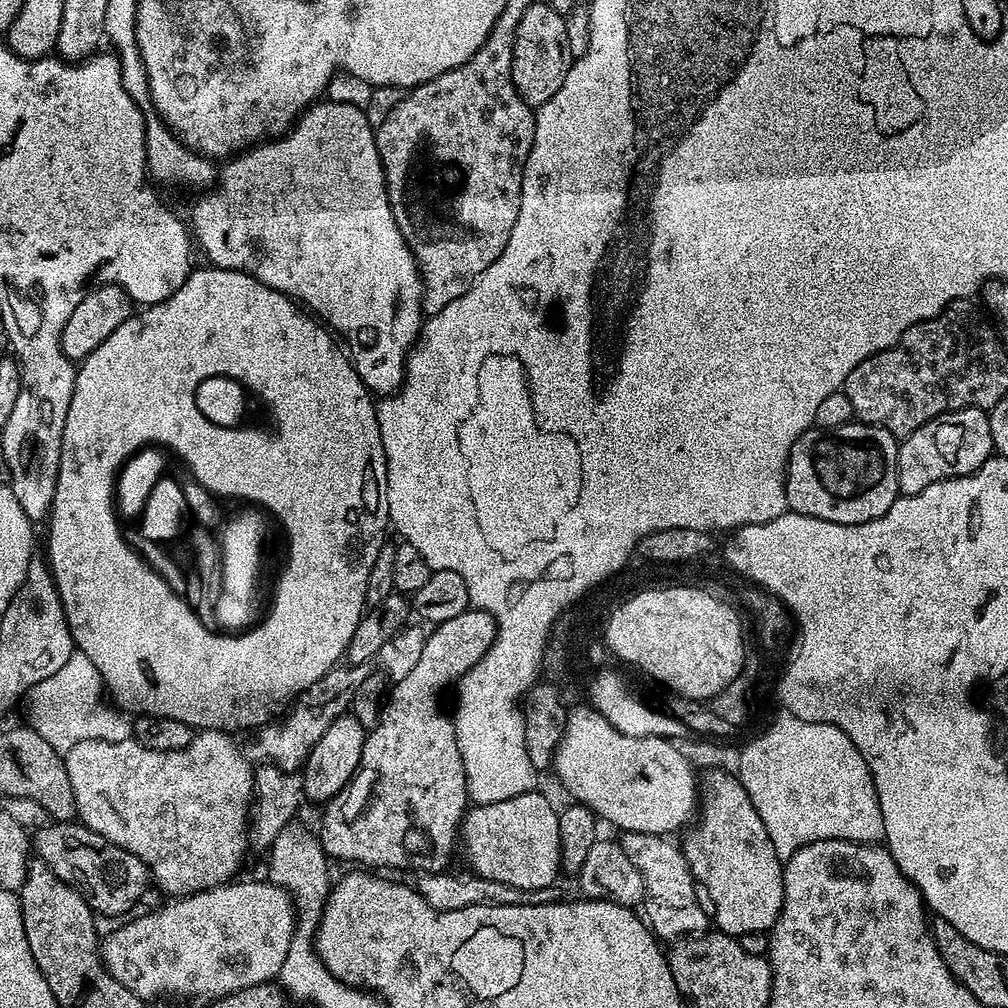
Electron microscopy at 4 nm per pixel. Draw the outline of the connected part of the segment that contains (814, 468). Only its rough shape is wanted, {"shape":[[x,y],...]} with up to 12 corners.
{"shape":[[813,426],[790,450],[789,509],[870,522],[897,496],[897,437]]}

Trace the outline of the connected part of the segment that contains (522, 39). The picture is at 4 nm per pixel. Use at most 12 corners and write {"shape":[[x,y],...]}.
{"shape":[[533,2],[516,27],[512,81],[533,110],[574,59],[565,17]]}

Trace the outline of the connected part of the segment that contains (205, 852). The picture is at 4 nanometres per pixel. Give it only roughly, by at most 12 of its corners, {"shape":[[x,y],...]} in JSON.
{"shape":[[227,732],[84,741],[79,823],[172,898],[227,884],[254,768]]}

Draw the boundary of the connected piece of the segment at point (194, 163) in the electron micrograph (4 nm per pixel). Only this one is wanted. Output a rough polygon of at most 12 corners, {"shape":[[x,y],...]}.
{"shape":[[124,44],[115,53],[122,86],[138,106],[153,181],[205,187],[214,180],[205,157],[166,127],[152,105],[145,66],[128,76]]}

